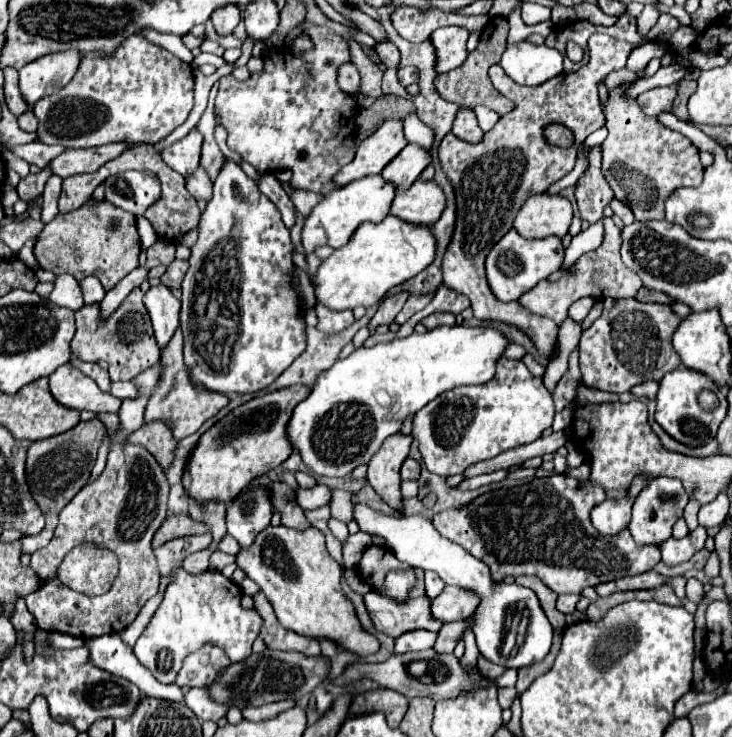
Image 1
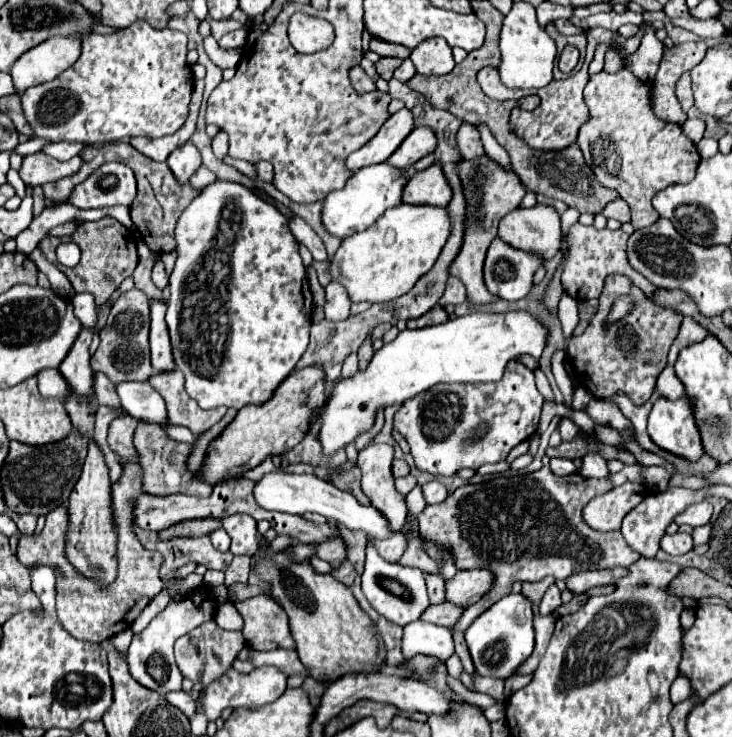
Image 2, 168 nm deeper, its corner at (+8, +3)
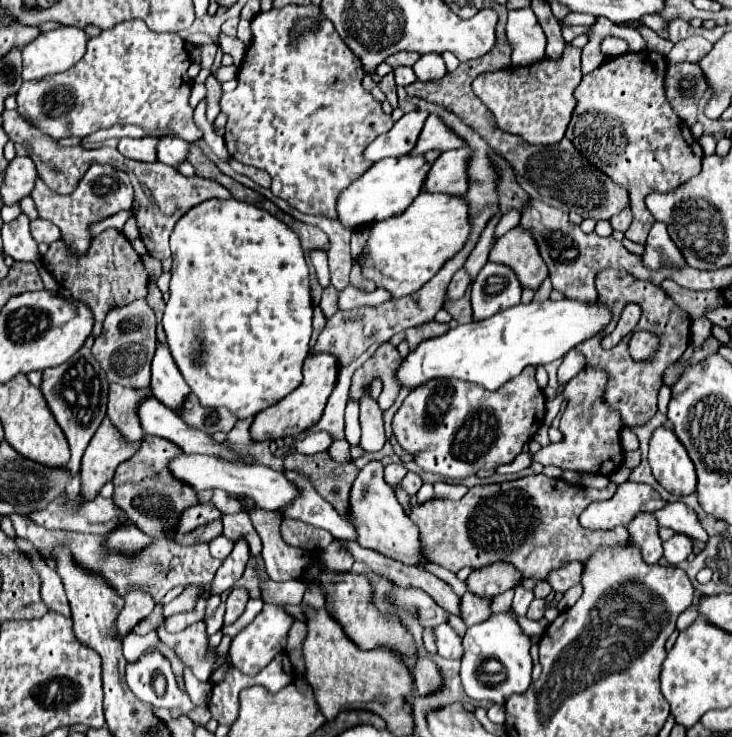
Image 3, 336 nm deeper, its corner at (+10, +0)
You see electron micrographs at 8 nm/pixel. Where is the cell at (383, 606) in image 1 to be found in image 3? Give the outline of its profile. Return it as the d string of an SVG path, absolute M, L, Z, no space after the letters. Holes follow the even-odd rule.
M465 592L461 598L461 614L463 614L463 622L467 626L485 622L493 614L491 598L481 598L481 596L475 596L473 592Z

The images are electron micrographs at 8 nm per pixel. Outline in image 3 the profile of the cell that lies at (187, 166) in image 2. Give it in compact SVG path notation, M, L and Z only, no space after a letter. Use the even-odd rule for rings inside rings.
M161 136L157 144L157 160L167 166L177 166L187 158L187 150L189 144L185 144L185 140L173 136Z

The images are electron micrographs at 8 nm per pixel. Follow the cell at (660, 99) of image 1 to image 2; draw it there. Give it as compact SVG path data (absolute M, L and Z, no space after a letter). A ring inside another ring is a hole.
M703 41L681 43L671 49L665 49L661 67L651 83L651 109L653 113L669 123L683 125L687 115L681 111L681 105L675 97L675 83L687 71L691 71L697 63L707 55L707 45Z

